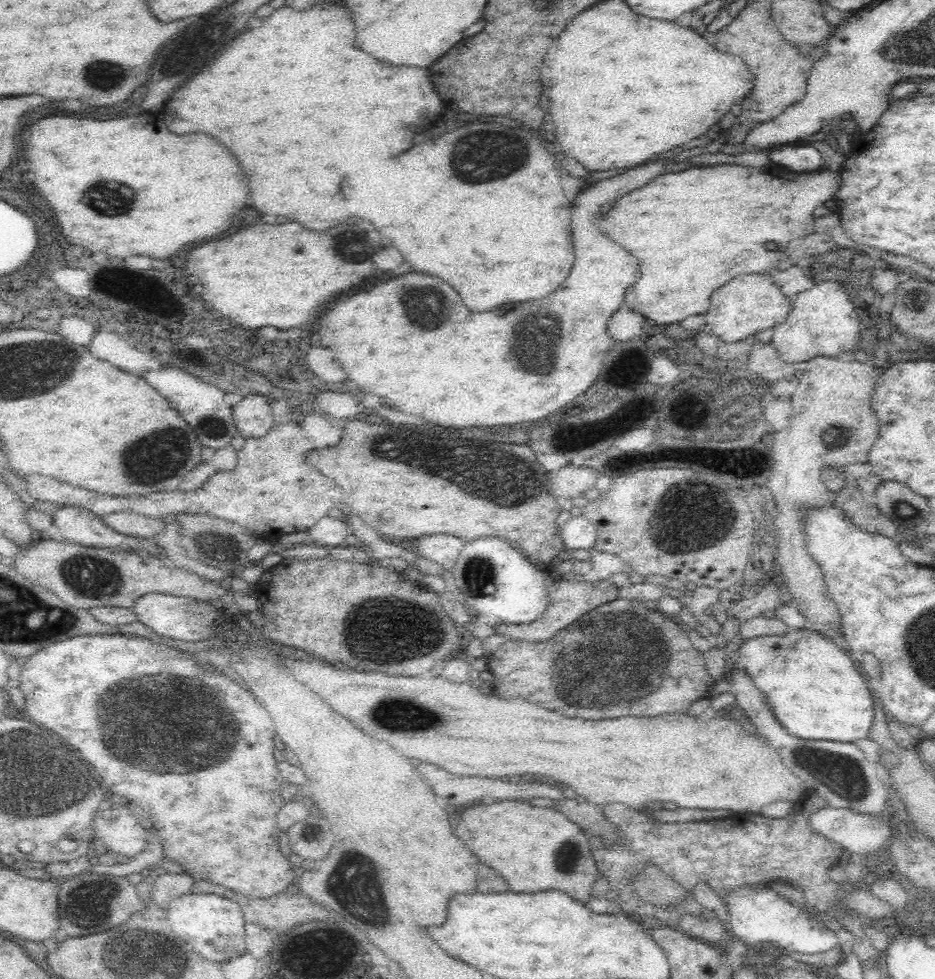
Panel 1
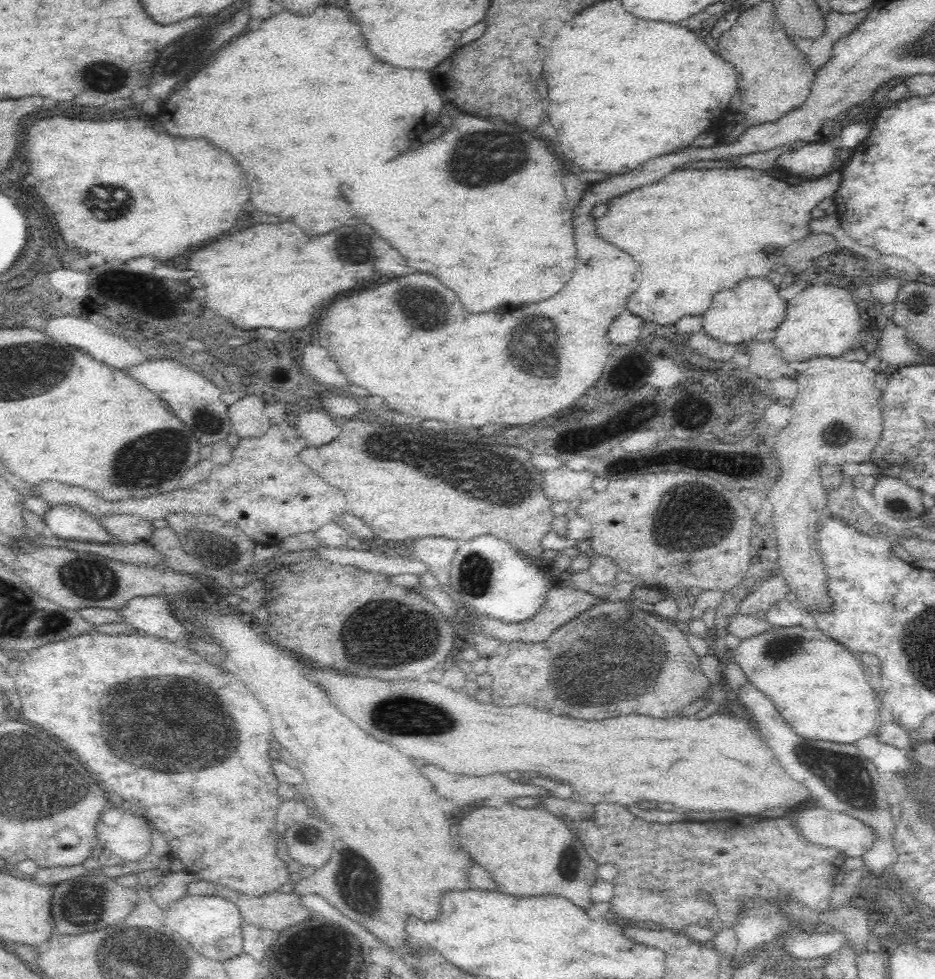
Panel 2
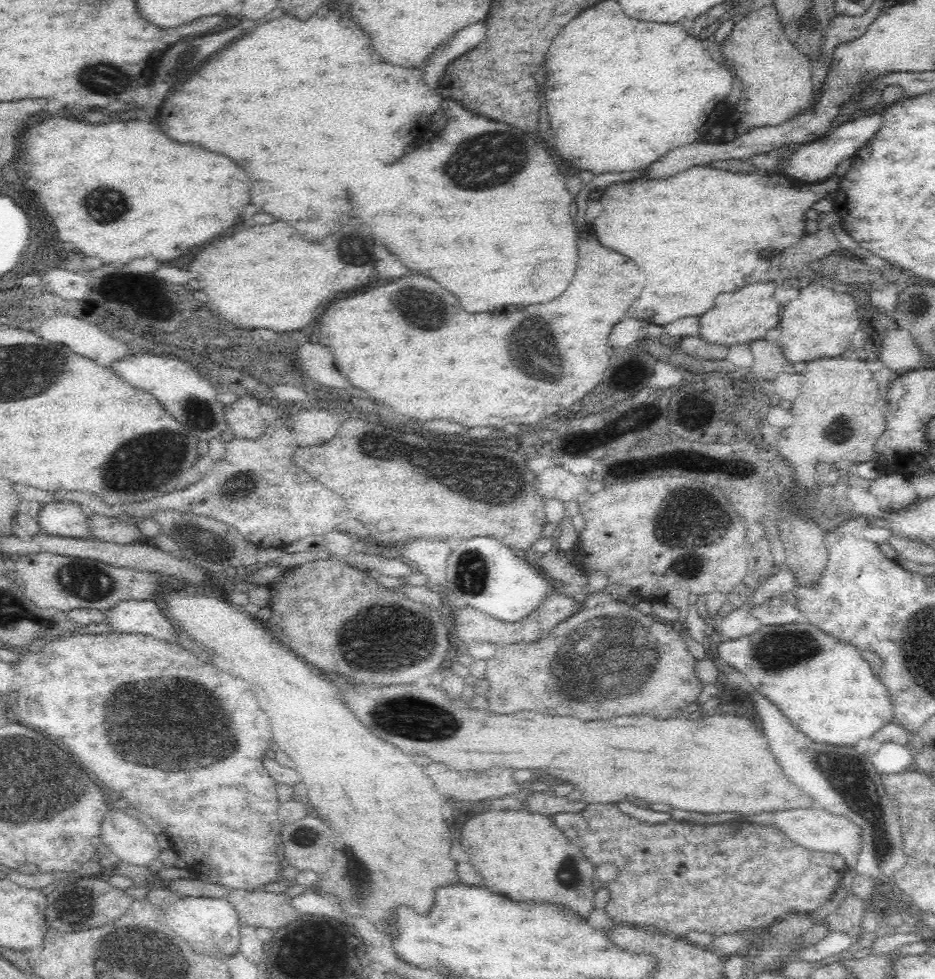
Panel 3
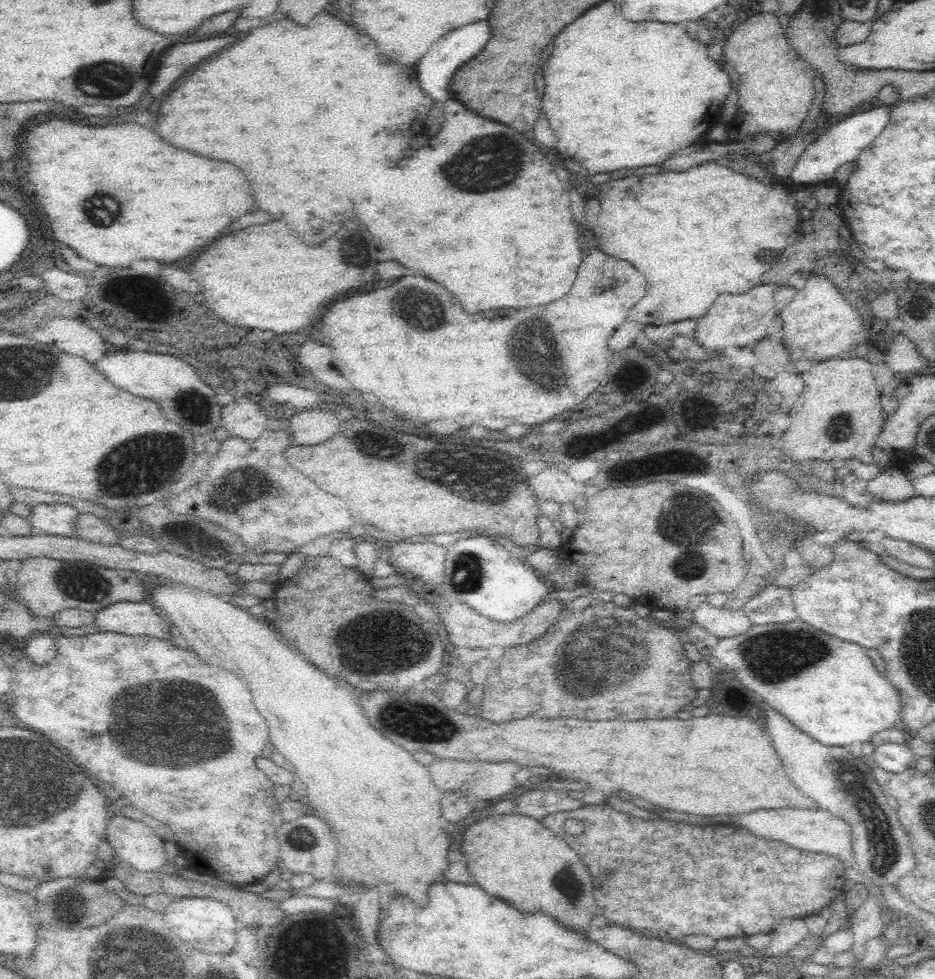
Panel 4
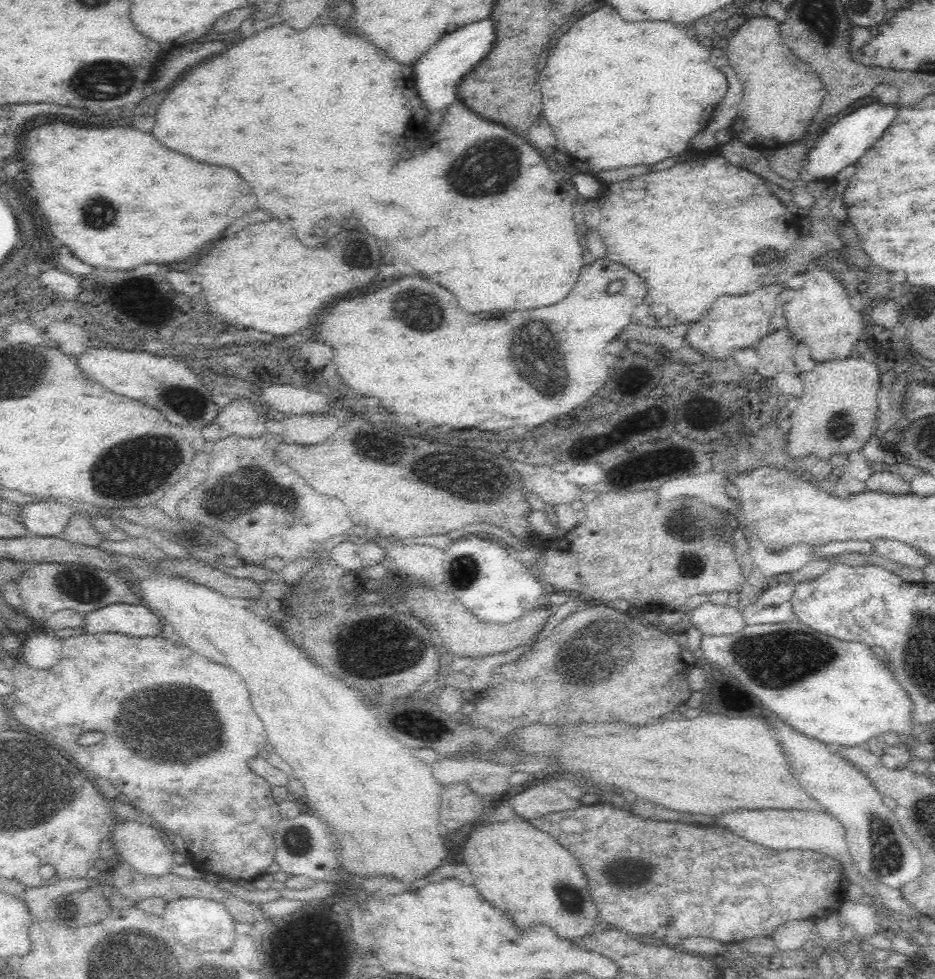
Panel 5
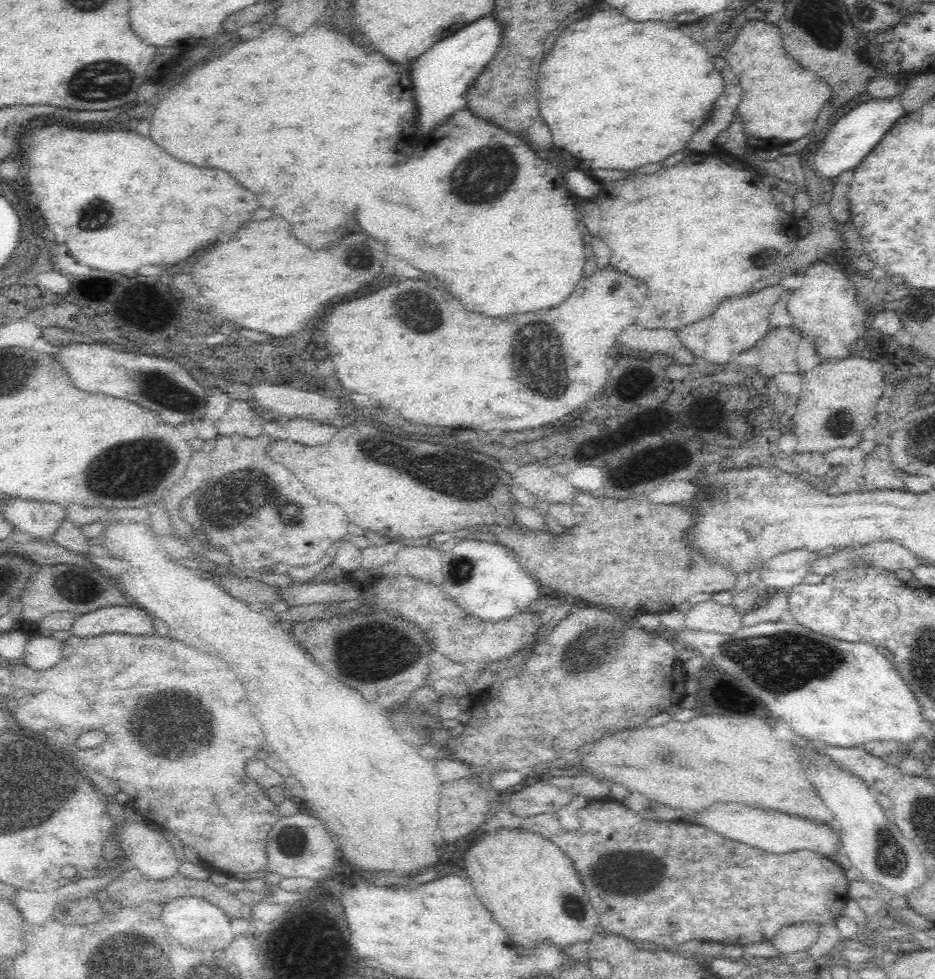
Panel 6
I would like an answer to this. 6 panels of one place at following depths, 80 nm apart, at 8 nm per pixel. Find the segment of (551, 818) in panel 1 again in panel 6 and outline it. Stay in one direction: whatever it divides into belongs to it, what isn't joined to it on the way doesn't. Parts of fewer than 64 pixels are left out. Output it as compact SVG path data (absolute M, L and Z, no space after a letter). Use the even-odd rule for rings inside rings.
M510 821L492 836L480 836L474 846L468 848L466 856L468 880L486 906L494 920L504 928L508 938L522 948L532 948L542 940L550 940L556 946L570 946L576 942L588 942L599 935L599 920L591 905L573 863L566 854L551 844L550 840L524 829L515 828Z

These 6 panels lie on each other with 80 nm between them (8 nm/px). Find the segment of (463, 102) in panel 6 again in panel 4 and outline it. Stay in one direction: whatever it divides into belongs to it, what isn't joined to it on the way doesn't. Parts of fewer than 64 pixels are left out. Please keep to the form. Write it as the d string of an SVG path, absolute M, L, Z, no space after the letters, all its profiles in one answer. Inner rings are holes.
M480 20L474 24L462 26L450 34L446 34L444 38L440 38L438 42L434 42L434 46L428 50L428 54L424 54L422 60L414 65L420 86L422 86L422 91L426 93L426 96L430 97L436 105L442 106L442 103L450 98L448 86L452 77L461 69L462 64L472 60L486 46L488 38L490 38L488 20Z

